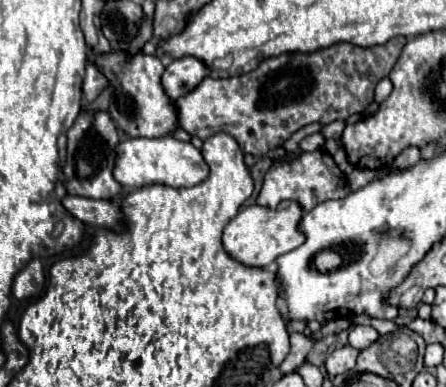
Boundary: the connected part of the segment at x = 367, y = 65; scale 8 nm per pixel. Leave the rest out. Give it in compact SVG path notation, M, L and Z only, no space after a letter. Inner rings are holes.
M395 37L367 49L351 43L337 43L315 53L269 57L261 61L259 69L239 77L215 79L209 75L191 93L173 101L177 125L199 139L225 131L237 139L245 153L263 157L309 123L327 125L363 113L373 101L375 85L391 73L405 41L405 37Z

